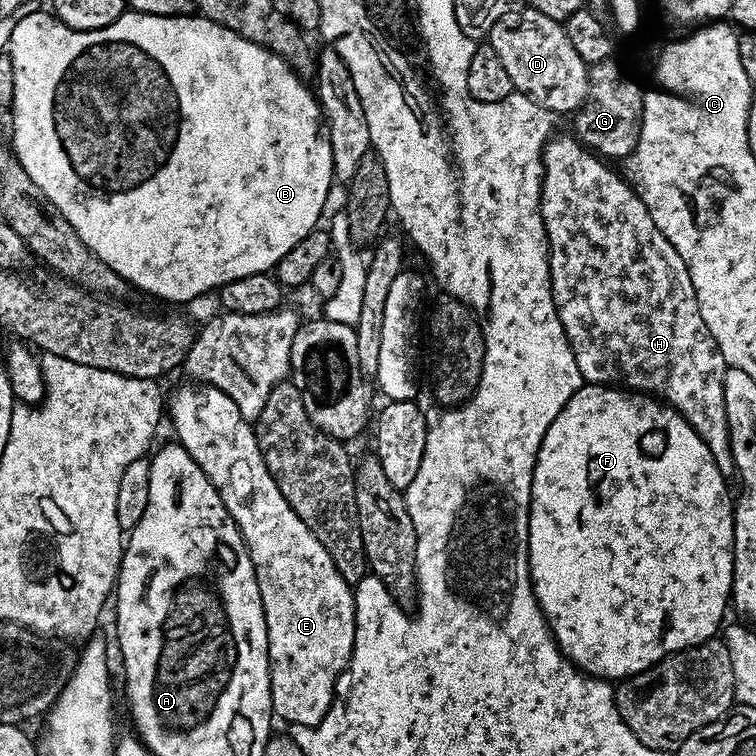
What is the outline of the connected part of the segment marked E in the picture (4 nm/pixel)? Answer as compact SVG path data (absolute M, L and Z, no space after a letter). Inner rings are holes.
M187 382L172 392L167 401L167 415L172 415L175 439L202 466L206 478L218 490L230 518L238 526L256 571L258 590L262 594L262 610L266 618L268 635L268 669L272 687L272 710L277 717L289 720L289 725L315 728L330 710L336 685L343 677L352 651L356 633L356 598L353 585L347 584L338 574L336 564L326 554L326 546L314 538L310 526L294 514L290 502L282 498L282 490L268 473L266 462L256 441L256 429L242 418L236 400L213 384Z

